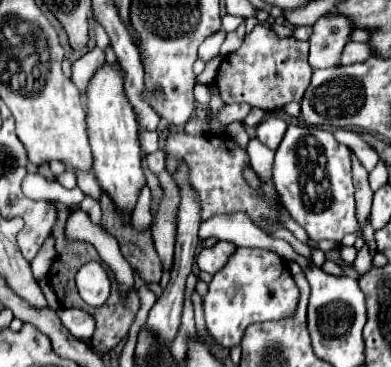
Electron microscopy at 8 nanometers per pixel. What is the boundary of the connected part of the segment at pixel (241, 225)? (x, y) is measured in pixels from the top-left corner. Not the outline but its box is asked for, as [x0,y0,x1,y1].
[199,212,314,270]

